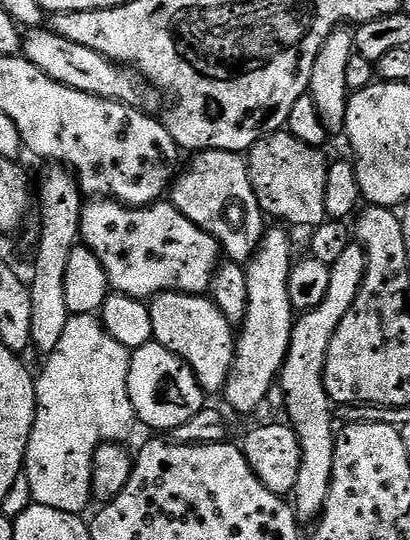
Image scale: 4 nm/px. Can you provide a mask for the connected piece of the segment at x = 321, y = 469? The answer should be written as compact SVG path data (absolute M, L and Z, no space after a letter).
M351 245L348 249L344 249L344 253L340 253L338 260L330 267L330 284L326 296L320 301L320 305L299 314L291 329L286 360L282 363L280 372L280 391L282 387L282 403L286 406L287 417L290 418L288 423L293 428L294 435L298 439L298 448L302 451L302 460L298 465L292 492L294 518L298 521L317 520L328 497L334 464L336 431L335 420L332 418L332 404L322 374L326 368L328 345L332 341L334 331L349 313L365 275L366 253L361 246Z

